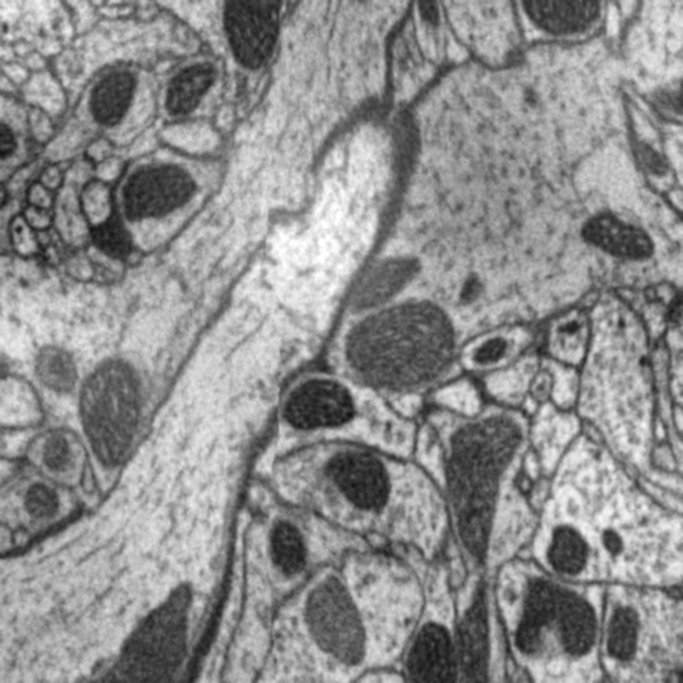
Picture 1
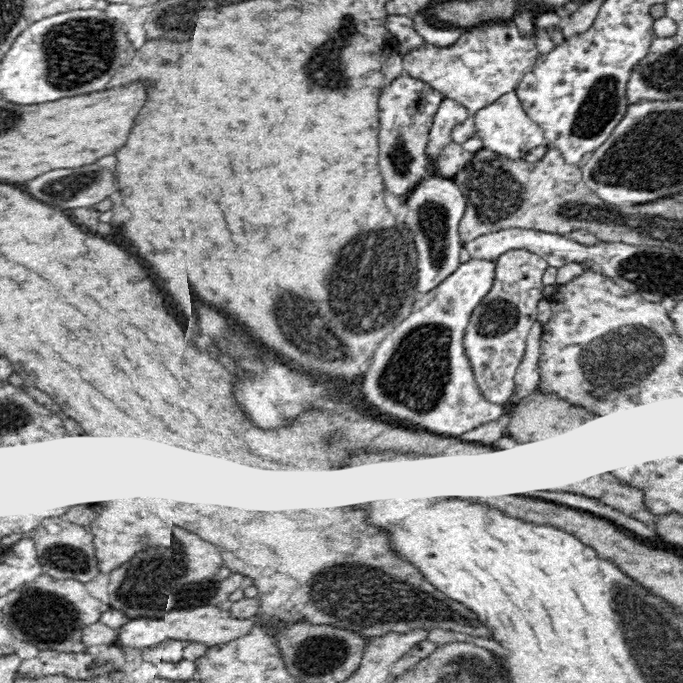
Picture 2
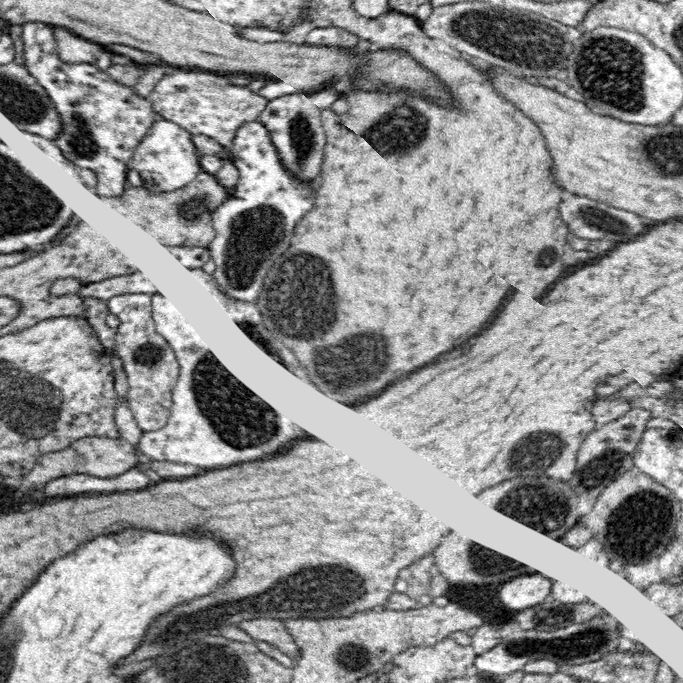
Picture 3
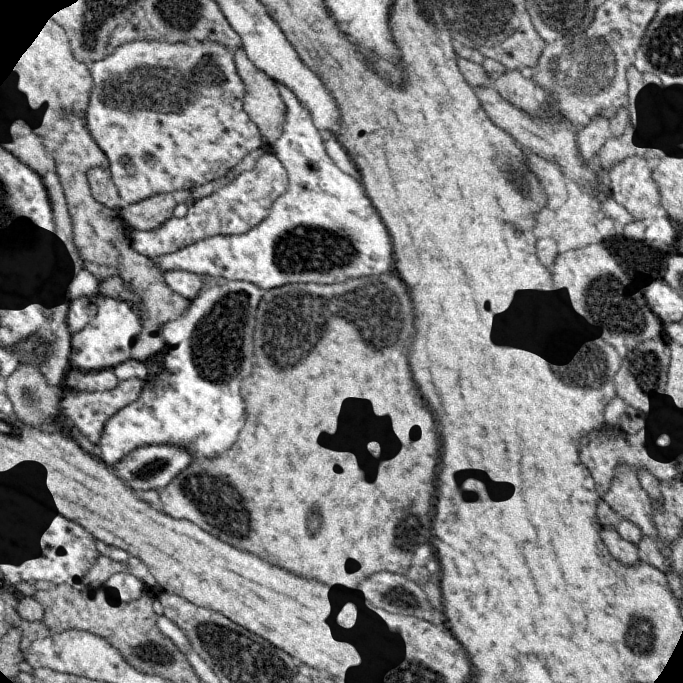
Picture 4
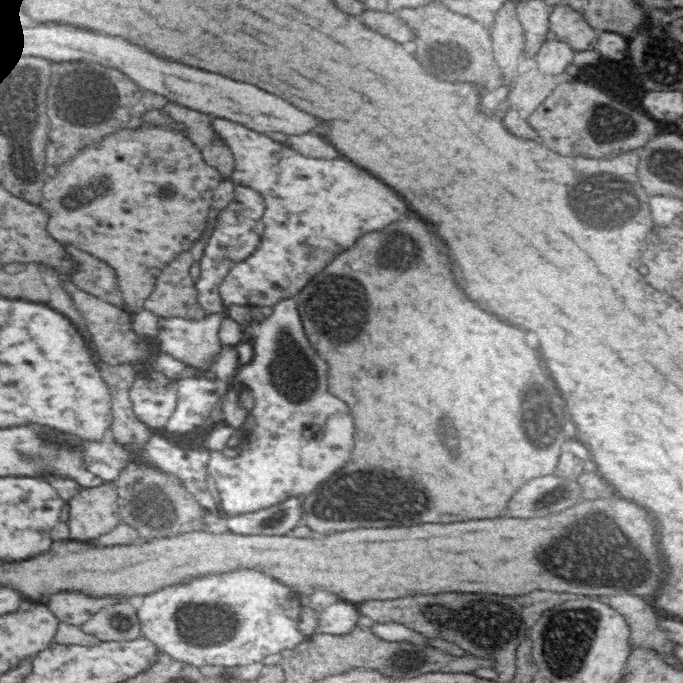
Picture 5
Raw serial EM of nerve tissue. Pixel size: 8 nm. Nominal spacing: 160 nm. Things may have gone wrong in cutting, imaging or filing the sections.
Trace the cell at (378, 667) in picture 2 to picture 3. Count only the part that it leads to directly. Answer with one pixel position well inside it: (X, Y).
(272, 631)

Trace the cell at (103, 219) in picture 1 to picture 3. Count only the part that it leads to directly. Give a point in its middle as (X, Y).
(521, 593)

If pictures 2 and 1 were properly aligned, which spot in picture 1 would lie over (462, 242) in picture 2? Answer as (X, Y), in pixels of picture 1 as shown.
(434, 432)

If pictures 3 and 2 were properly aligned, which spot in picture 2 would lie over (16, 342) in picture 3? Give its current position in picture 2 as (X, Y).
(627, 299)

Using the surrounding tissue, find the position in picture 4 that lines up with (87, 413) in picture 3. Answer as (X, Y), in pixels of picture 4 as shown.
(232, 130)

